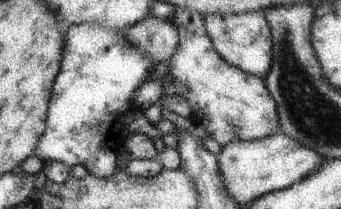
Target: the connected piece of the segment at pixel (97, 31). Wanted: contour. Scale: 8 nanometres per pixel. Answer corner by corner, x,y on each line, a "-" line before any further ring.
96,23
70,25
64,30
60,70
51,88
45,131
41,134
34,155
41,158
44,163
57,160
71,168
79,164
84,172
100,178
112,176
112,173
120,170
116,160
123,147
123,138
114,134
113,124
117,115
132,108
134,91
144,81
148,81
148,72
155,64
149,55
140,54
139,50
126,40
122,32
101,27

